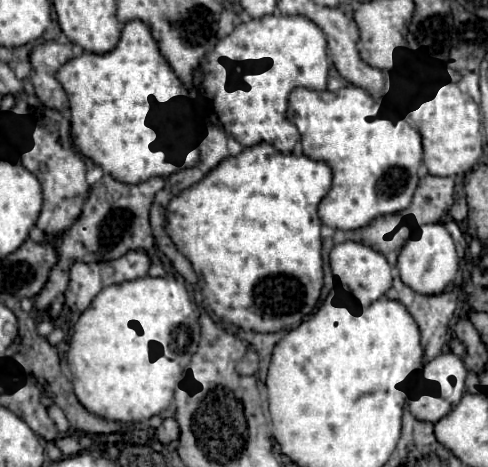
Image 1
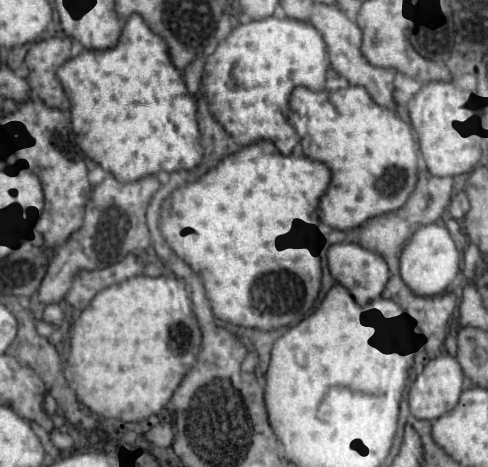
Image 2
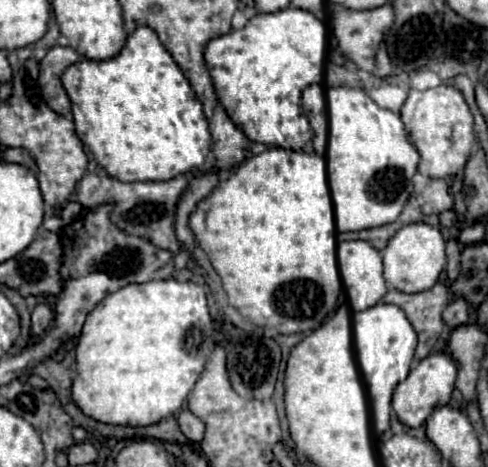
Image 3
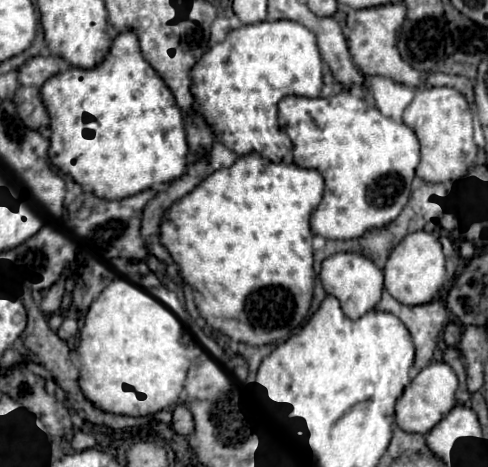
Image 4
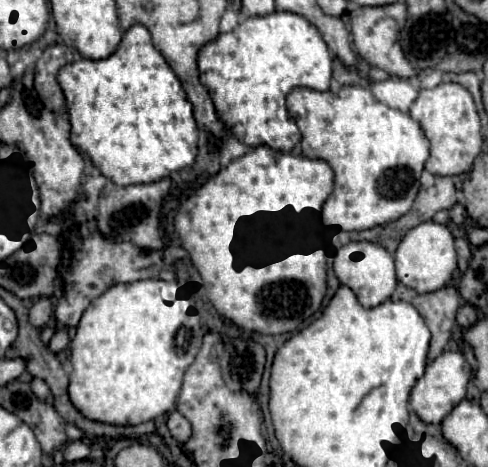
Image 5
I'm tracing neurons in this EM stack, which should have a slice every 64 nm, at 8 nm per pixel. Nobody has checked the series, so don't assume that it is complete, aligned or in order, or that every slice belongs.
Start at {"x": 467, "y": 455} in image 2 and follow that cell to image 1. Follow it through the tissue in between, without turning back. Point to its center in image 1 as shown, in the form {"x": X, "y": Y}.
{"x": 467, "y": 431}

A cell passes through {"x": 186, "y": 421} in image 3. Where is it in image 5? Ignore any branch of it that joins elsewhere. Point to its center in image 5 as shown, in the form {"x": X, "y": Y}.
{"x": 179, "y": 428}

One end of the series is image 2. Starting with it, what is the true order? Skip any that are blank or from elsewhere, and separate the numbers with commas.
2, 1, 4, 5, 3

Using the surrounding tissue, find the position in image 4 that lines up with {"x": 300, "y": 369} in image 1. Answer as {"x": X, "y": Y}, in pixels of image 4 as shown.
{"x": 283, "y": 384}

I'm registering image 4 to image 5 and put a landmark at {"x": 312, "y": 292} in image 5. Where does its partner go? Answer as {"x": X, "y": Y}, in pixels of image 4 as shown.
{"x": 300, "y": 303}

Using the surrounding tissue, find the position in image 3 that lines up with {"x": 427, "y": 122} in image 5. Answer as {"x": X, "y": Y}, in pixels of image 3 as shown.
{"x": 418, "y": 123}

